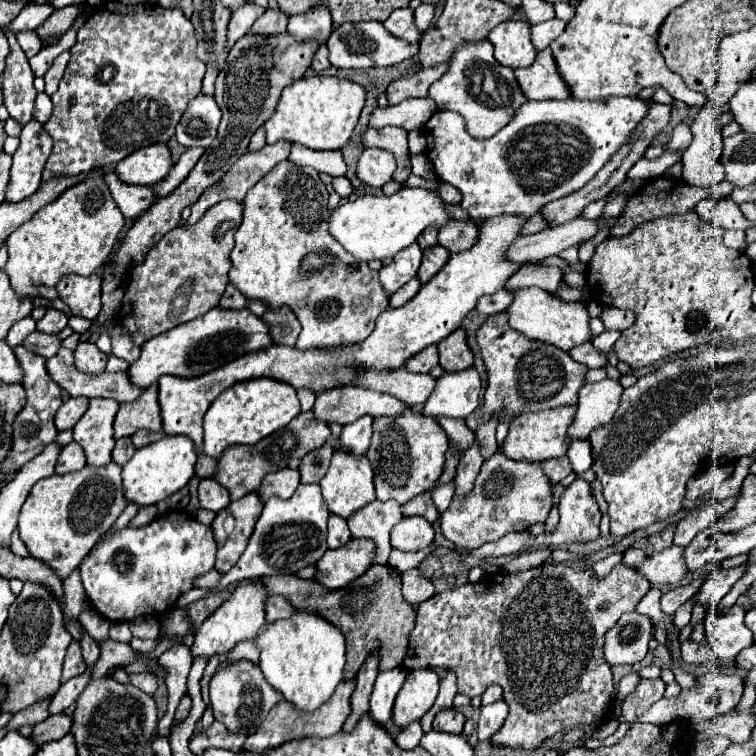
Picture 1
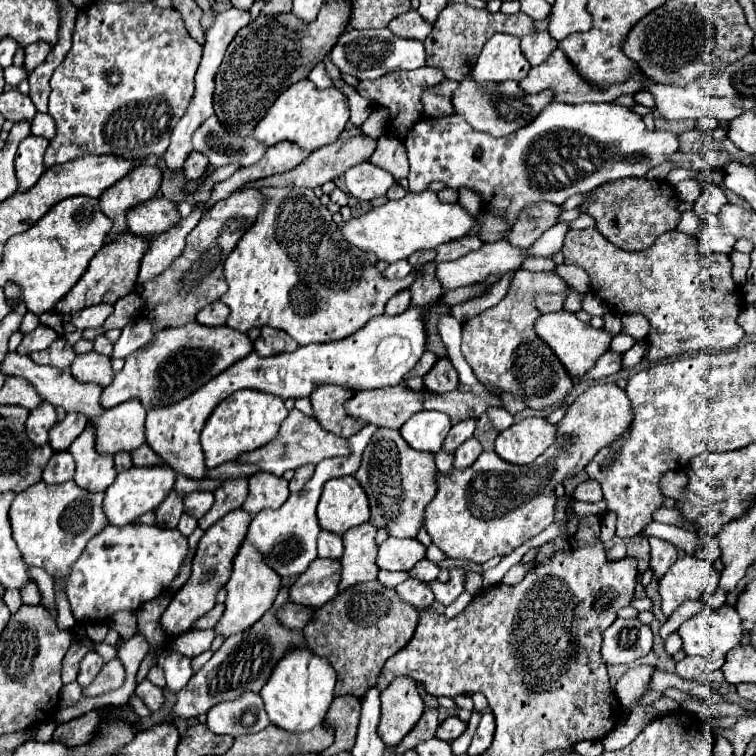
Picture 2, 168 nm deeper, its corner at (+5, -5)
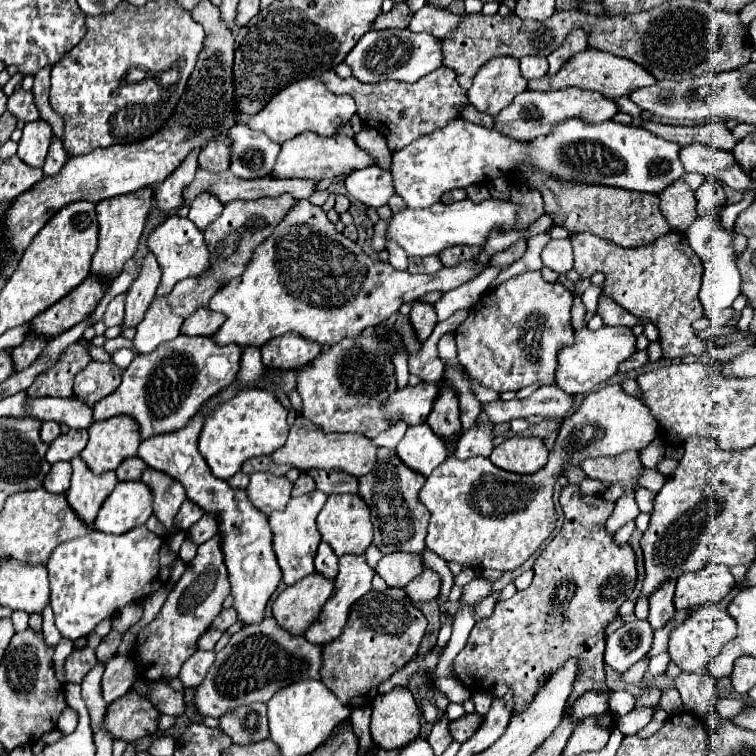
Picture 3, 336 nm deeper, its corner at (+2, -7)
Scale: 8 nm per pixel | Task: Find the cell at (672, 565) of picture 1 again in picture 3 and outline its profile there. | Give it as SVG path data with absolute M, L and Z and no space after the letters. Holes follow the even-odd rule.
M707 564L697 572L687 572L679 576L673 602L677 610L719 602L731 592L733 586L735 580L727 566Z

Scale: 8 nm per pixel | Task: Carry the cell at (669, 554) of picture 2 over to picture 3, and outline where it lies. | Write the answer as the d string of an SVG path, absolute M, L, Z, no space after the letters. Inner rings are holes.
M665 580L649 598L651 610L649 610L649 624L653 626L653 630L661 628L669 618L673 618L675 614L675 606L673 606L673 592L675 592L675 580Z

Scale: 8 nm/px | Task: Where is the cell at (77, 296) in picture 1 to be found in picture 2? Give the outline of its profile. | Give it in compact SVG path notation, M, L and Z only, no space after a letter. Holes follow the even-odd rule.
M96 304L96 306L90 306L90 308L84 308L80 312L76 312L72 316L72 324L78 328L78 330L86 330L86 328L100 328L106 318L112 314L114 306L112 304Z

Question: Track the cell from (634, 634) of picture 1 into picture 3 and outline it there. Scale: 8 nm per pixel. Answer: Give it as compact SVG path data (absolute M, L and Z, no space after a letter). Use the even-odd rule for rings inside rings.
M647 620L627 622L607 638L605 662L619 672L627 672L635 662L647 656L651 644L653 628Z

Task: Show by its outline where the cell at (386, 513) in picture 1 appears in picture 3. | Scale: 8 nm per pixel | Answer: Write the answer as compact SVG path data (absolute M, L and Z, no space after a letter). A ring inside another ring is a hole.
M345 554L343 558L339 558L339 574L335 578L335 592L327 600L319 618L311 624L311 628L305 630L305 638L315 644L327 644L327 642L335 640L335 636L339 636L339 632L343 630L343 624L347 622L347 612L349 612L351 604L371 590L373 576L375 576L375 570L367 564L365 554Z

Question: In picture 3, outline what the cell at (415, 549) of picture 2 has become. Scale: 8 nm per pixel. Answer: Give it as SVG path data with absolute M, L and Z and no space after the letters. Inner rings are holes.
M391 552L385 554L377 566L375 572L395 588L403 588L407 582L417 578L423 572L423 560L419 554L411 552Z

